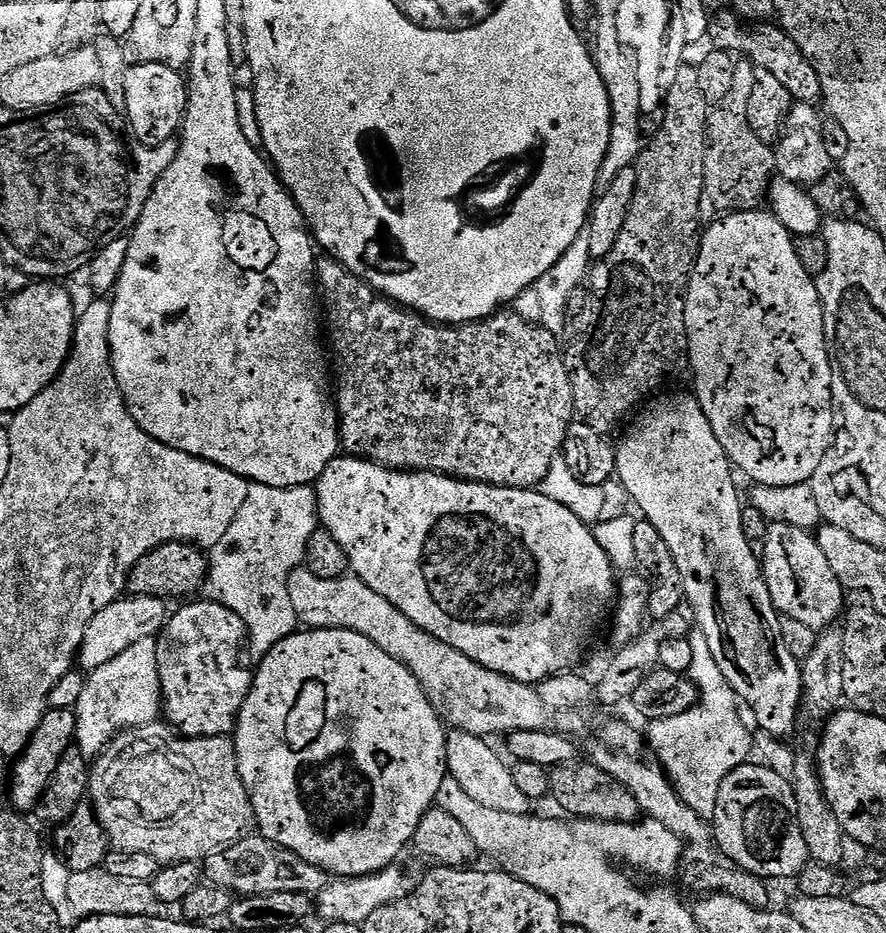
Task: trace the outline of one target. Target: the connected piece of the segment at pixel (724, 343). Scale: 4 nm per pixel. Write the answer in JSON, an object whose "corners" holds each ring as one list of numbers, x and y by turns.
{"corners":[[747,210,729,212,721,215,720,220,709,223,705,227,708,234,704,240,704,249,700,255,700,265,692,282,691,299,688,300,688,321,691,327,691,356,695,357,691,379,696,379,694,395,700,409,706,414,716,440,721,443,725,454,737,469,739,467,753,481,753,485,766,487,794,487,796,483,809,483,812,475,825,463,824,447,832,436,832,404,834,396,829,391,832,379,830,351,824,339,826,329,826,310,820,306,820,296,816,293,816,284,810,273,804,269,800,256,796,253,793,233,785,223,776,218,771,211]]}

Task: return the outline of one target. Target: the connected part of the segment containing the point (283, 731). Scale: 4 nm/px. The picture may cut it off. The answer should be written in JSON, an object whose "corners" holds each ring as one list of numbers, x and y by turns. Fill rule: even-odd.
{"corners":[[317,628,304,630,299,634,293,634,284,639,277,639,267,649,272,654,272,660,268,664,280,664,280,652,300,652,300,660,308,660,308,680,296,688,296,684,280,684,280,680,288,680,288,676,264,676,264,672,258,668,255,672,260,680,251,677,250,686,256,692,248,689,244,698,244,704,240,708,240,714,236,717,234,725,234,743,236,745,236,765,240,771,240,780,245,786,253,789,264,788,260,797,254,800,254,820,265,840,274,840,282,848,289,852,302,855,308,852,308,836,316,836,316,840,332,839,332,858,328,862,328,873,333,877,366,876,374,872,380,872,392,860,401,855,405,847,409,847,414,830,425,812,433,807,438,796,438,789,442,783,442,769,446,764,446,733,445,725,436,714,436,709,424,695,424,689,416,680,416,676,401,664,394,656,388,656,370,638,366,638,357,632,351,632,345,628]]}

